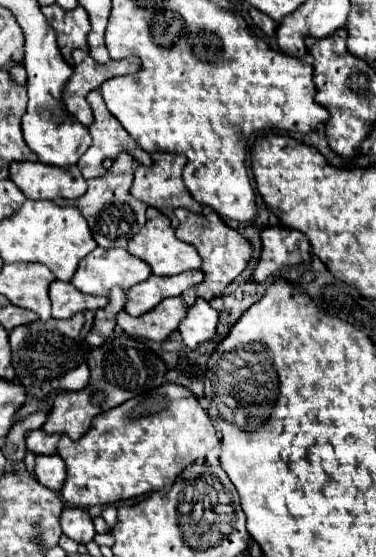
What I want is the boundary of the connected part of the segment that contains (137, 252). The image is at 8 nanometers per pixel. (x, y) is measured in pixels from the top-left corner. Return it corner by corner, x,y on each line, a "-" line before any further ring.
153,207
147,209
145,227
137,235
133,235
133,239
129,239
127,251
133,253
133,257
143,259
151,267
151,271
155,275
179,275
179,273
183,273
187,269
199,269
201,267
201,257
199,257
197,249
193,245
189,245
189,243
179,241
175,237
175,231
173,231
169,219
161,211
153,209

